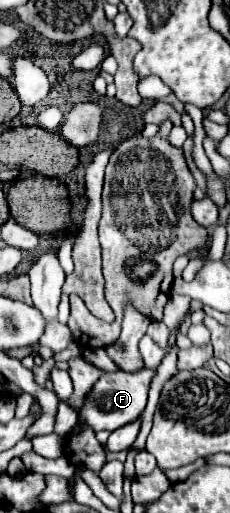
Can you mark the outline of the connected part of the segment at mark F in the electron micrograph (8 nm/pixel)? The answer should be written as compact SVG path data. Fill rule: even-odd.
M148 368L140 370L140 374L128 374L128 372L104 374L100 382L96 382L92 396L88 396L88 404L84 404L84 410L80 410L80 414L84 414L84 420L92 426L94 432L100 432L100 430L114 432L124 424L138 420L146 408L148 390L154 374L156 370L148 370Z

